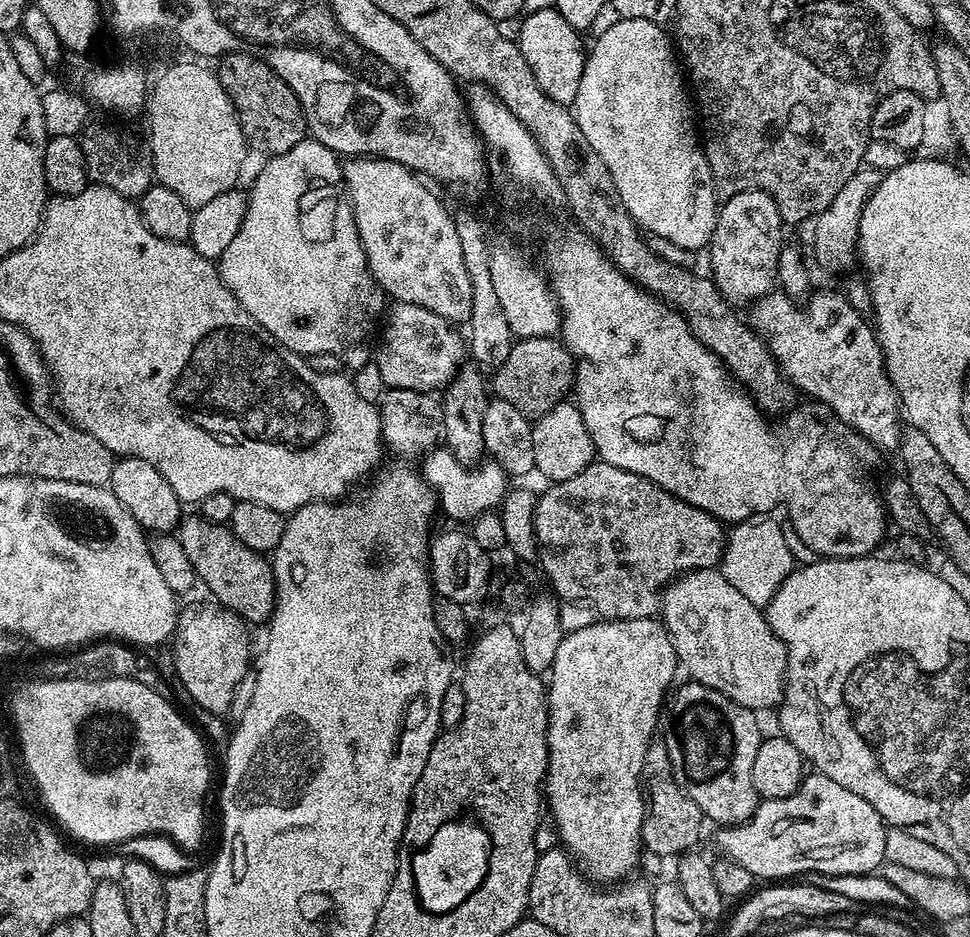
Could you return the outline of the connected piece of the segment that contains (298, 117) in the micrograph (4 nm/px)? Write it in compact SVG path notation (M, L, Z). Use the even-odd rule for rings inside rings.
M229 52L219 57L218 75L230 102L240 119L244 142L253 153L264 152L265 157L277 156L306 139L308 123L304 121L304 107L298 102L294 90L278 78L266 62L243 52Z

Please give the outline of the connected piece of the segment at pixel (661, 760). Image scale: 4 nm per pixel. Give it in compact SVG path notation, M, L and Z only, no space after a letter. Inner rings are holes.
M654 738L648 744L644 759L642 777L644 793L644 821L640 831L640 842L645 853L653 852L656 856L679 858L691 853L700 840L700 831L706 825L706 817L693 800L690 800L678 786L674 770L670 766L670 756L663 739Z

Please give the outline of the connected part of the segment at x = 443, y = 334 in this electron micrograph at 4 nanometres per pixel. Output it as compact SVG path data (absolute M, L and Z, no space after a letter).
M398 302L392 306L386 314L384 323L386 326L380 340L380 346L377 345L374 356L374 366L378 368L378 374L385 383L384 386L396 389L408 389L415 392L433 393L434 390L447 387L449 381L456 376L466 358L466 342L457 330L448 320L430 312L422 306L415 306L413 303Z

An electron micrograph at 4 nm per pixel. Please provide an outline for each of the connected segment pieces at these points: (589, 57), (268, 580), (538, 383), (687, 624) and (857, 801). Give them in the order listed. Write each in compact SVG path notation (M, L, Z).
M620 18L614 26L610 26L601 36L592 40L593 44L587 49L584 58L584 69L582 70L582 82L578 86L578 98L570 106L576 121L578 130L586 134L586 142L594 146L594 154L606 162L606 170L610 170L610 178L614 180L614 186L626 206L626 210L636 223L640 225L645 233L657 236L660 240L669 240L676 248L700 248L703 249L709 243L716 229L716 213L718 211L718 197L716 187L712 185L712 175L708 159L702 147L701 137L698 135L698 128L692 125L692 116L688 113L690 100L684 97L686 92L686 80L682 75L681 65L678 63L677 53L674 51L673 41L664 33L665 29L661 25L650 22L649 20L626 20Z
M199 514L185 515L180 521L178 535L194 566L197 581L216 595L213 596L215 603L237 612L252 626L263 625L272 619L276 605L276 579L272 576L271 563L261 553L238 542L231 527L206 522L206 518Z
M553 337L517 339L506 362L493 373L493 393L497 399L510 403L524 417L535 420L569 395L575 383L575 361L563 343Z
M699 568L697 572L686 572L677 576L662 593L659 611L662 623L672 636L672 645L681 669L689 672L691 679L705 684L738 702L744 708L761 710L775 709L784 699L784 686L788 675L788 651L786 646L770 630L768 619L761 609L746 598L739 590L734 590L730 582L716 568Z
M818 771L805 775L794 794L786 798L760 800L754 814L745 824L724 826L717 832L720 832L716 836L719 855L723 859L738 862L738 866L750 870L753 878L760 879L761 876L764 882L784 882L799 877L796 876L799 872L820 872L826 876L867 876L875 873L886 860L884 851L888 828L878 810L874 810L866 798L858 798L858 794L846 790L846 786L834 782L834 778L826 778Z

